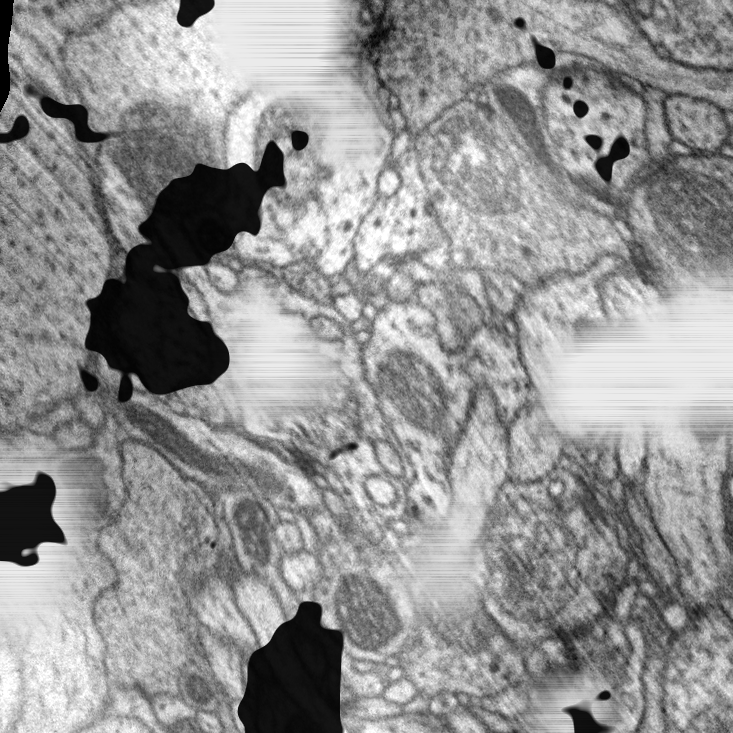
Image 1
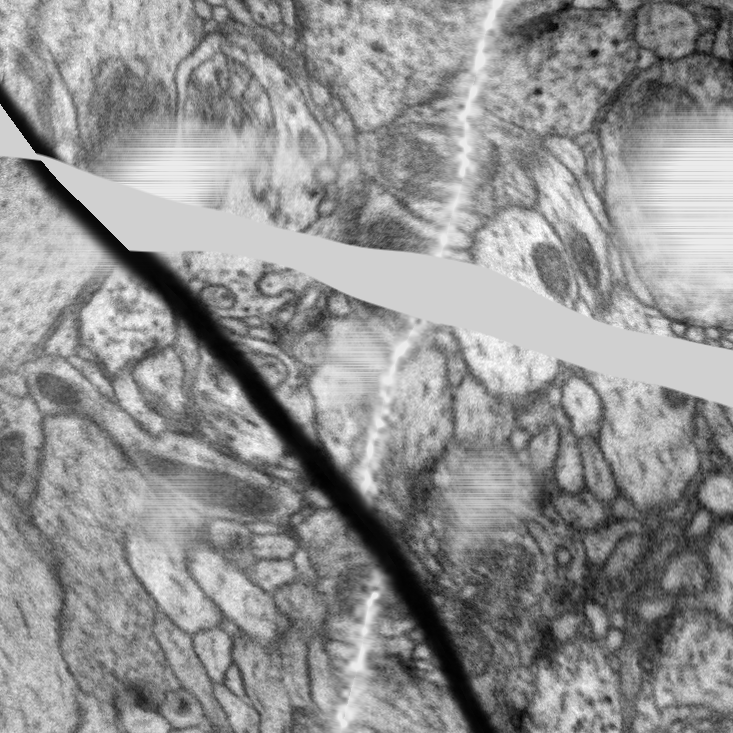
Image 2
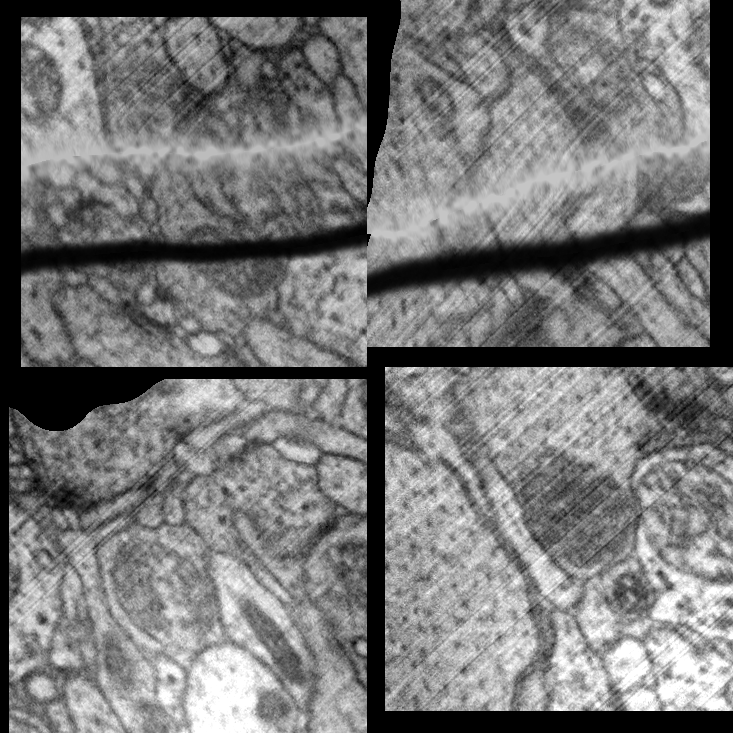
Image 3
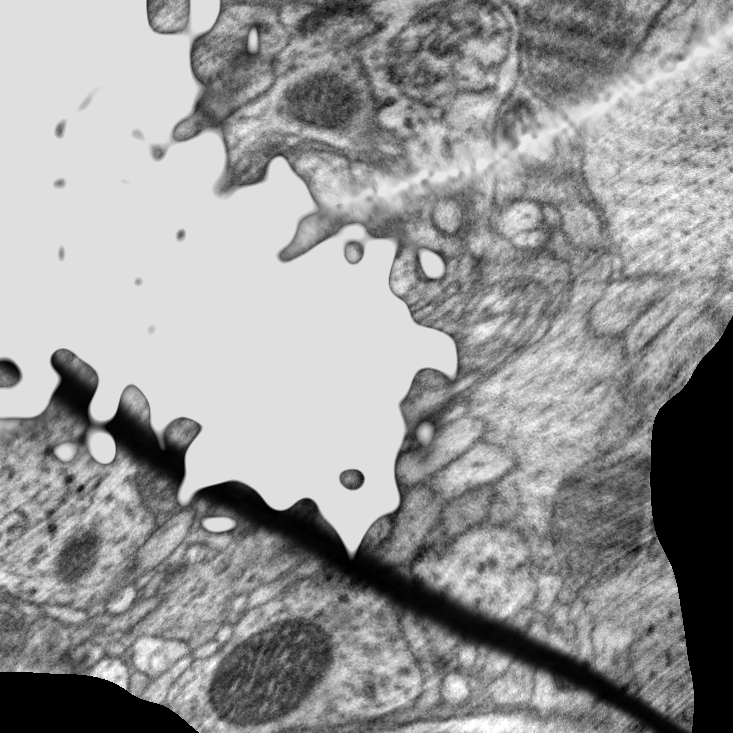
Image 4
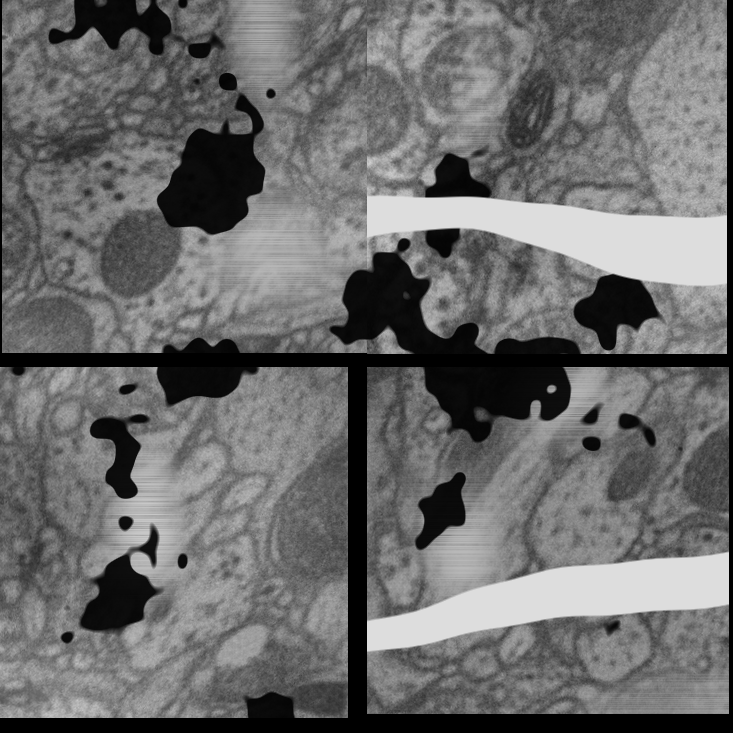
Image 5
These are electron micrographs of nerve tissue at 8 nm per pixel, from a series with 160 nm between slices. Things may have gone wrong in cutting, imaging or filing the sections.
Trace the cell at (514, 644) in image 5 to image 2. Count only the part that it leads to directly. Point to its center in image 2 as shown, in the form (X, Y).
(584, 403)

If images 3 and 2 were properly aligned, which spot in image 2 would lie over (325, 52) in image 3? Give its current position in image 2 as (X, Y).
(566, 376)

